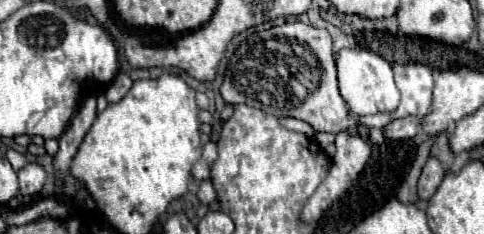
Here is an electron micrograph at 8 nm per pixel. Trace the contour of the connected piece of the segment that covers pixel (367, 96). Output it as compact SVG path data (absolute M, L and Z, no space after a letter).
M344 48L336 56L336 66L338 66L340 94L354 114L364 116L364 114L378 114L378 112L394 112L396 110L396 106L400 102L400 92L394 84L392 66L382 56L378 56L370 50Z

